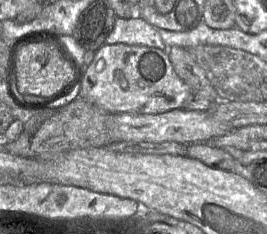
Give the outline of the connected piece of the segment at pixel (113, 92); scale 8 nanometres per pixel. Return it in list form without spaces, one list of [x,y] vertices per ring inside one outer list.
[[[103,45],[85,69],[80,98],[87,99],[107,113],[161,114],[184,109],[192,89],[173,69],[168,54],[147,46]]]

